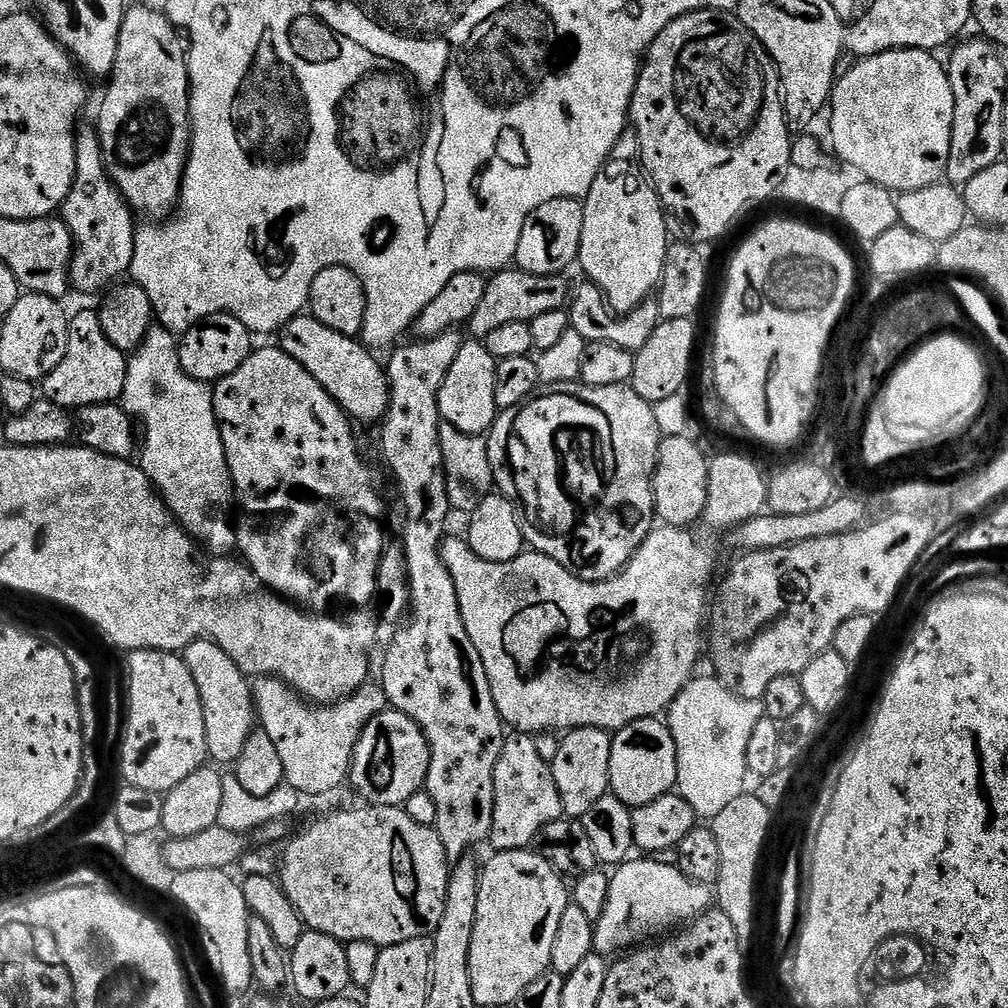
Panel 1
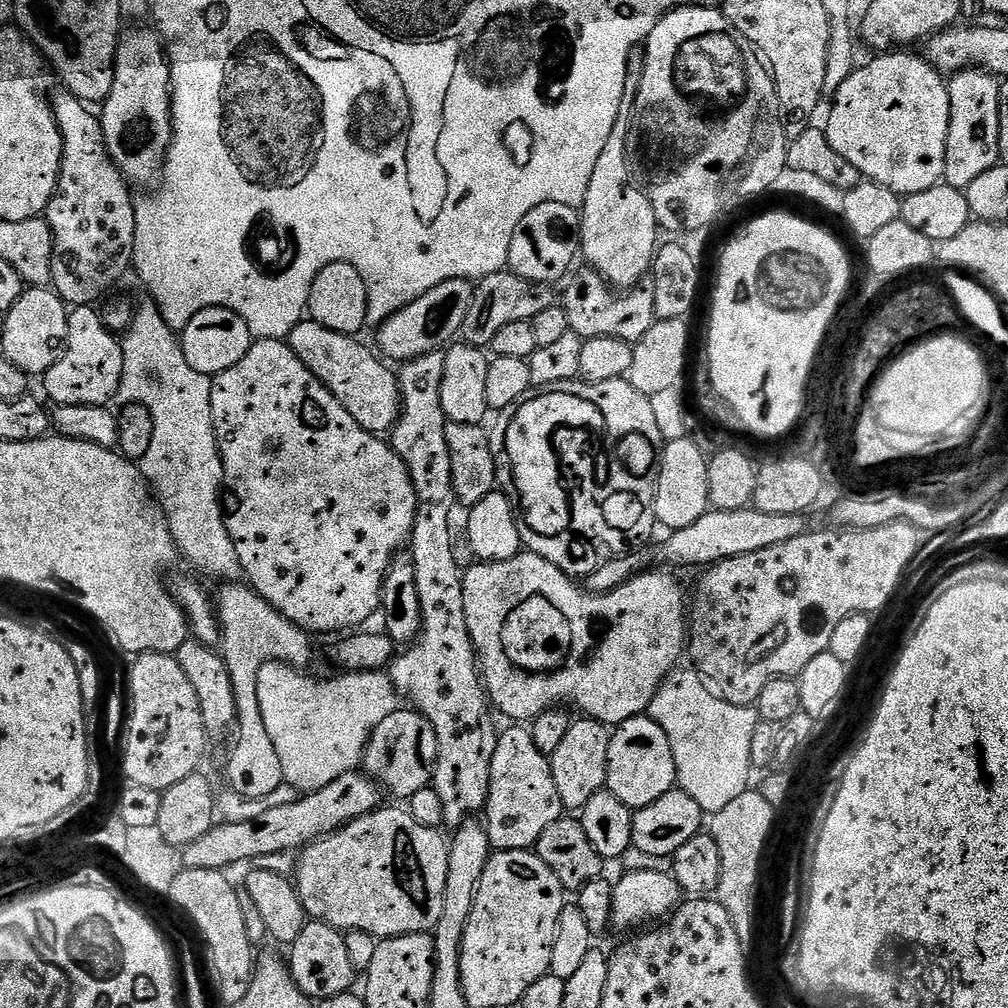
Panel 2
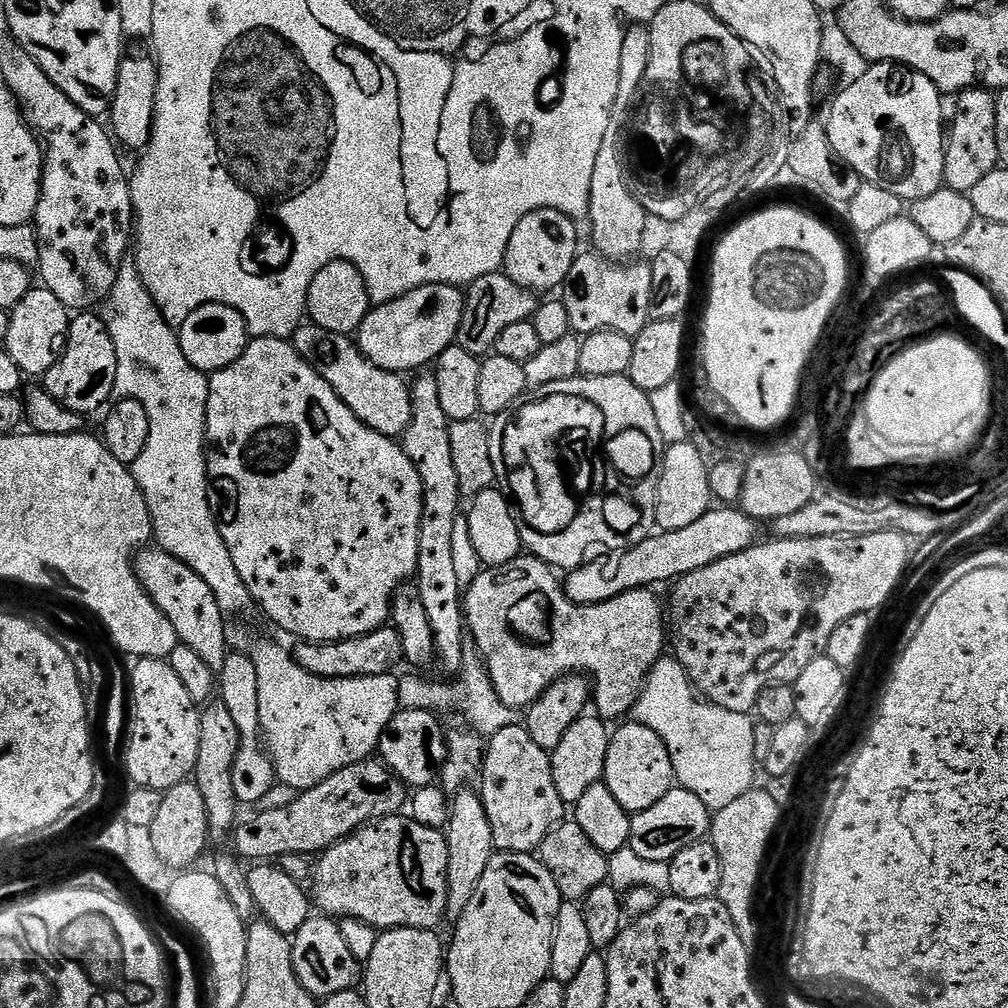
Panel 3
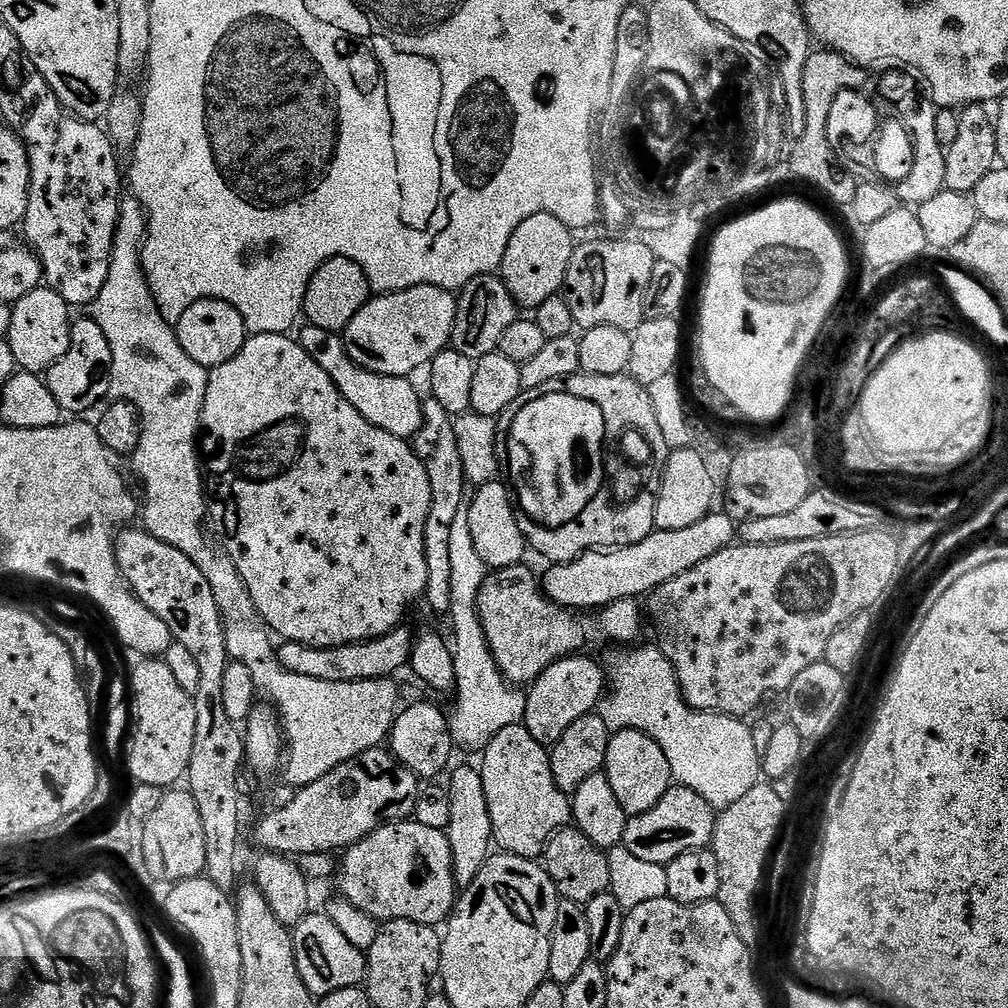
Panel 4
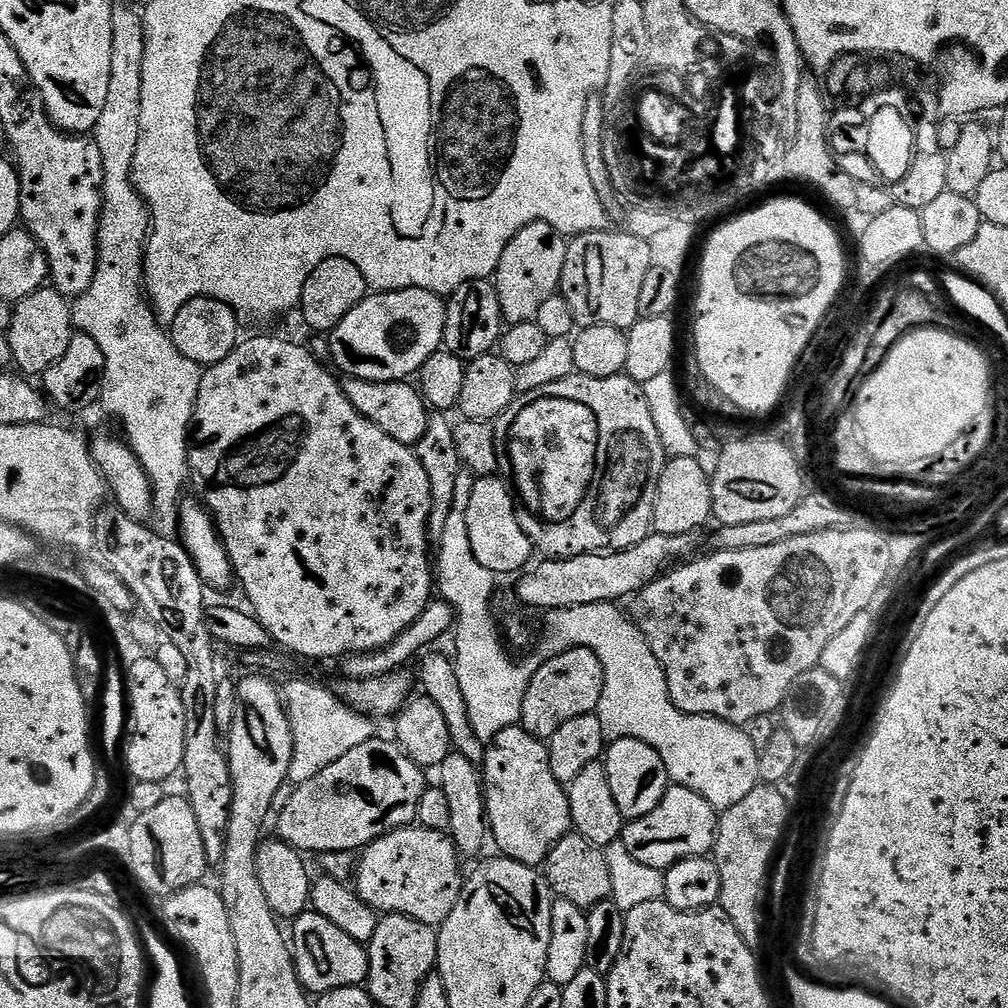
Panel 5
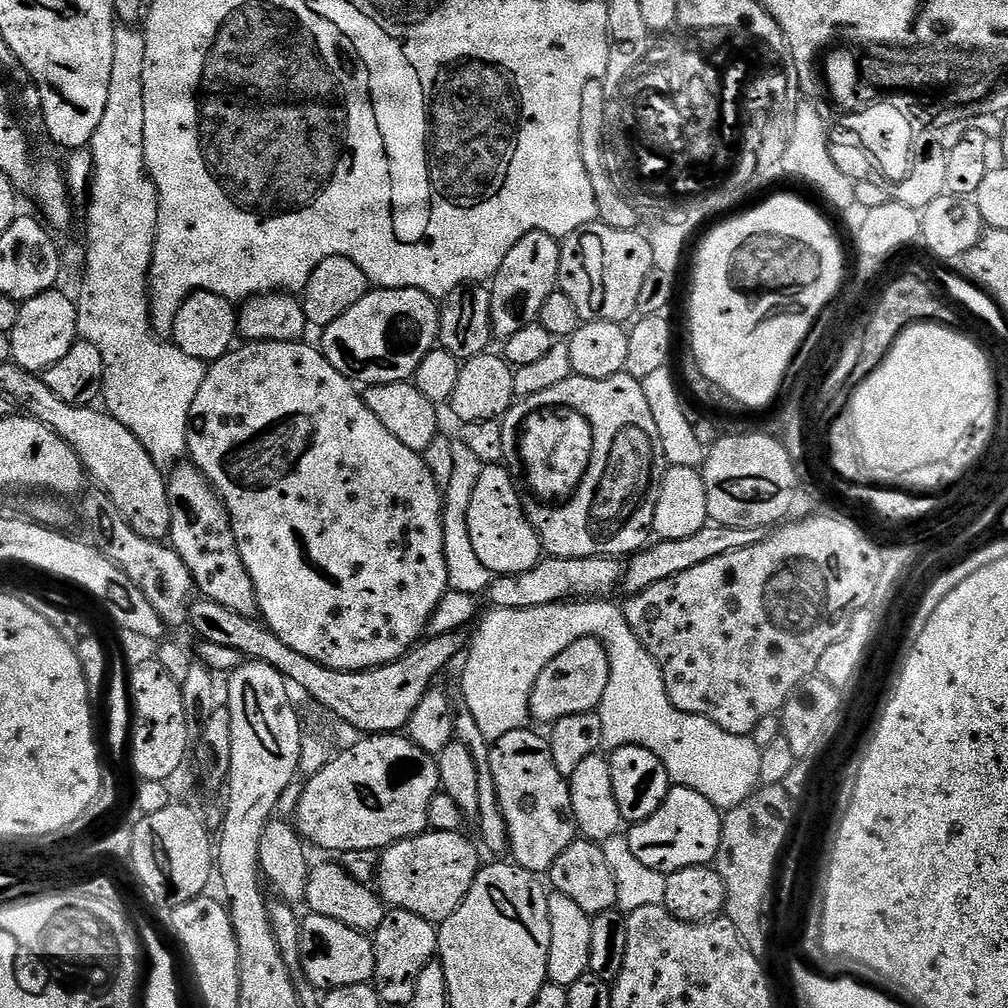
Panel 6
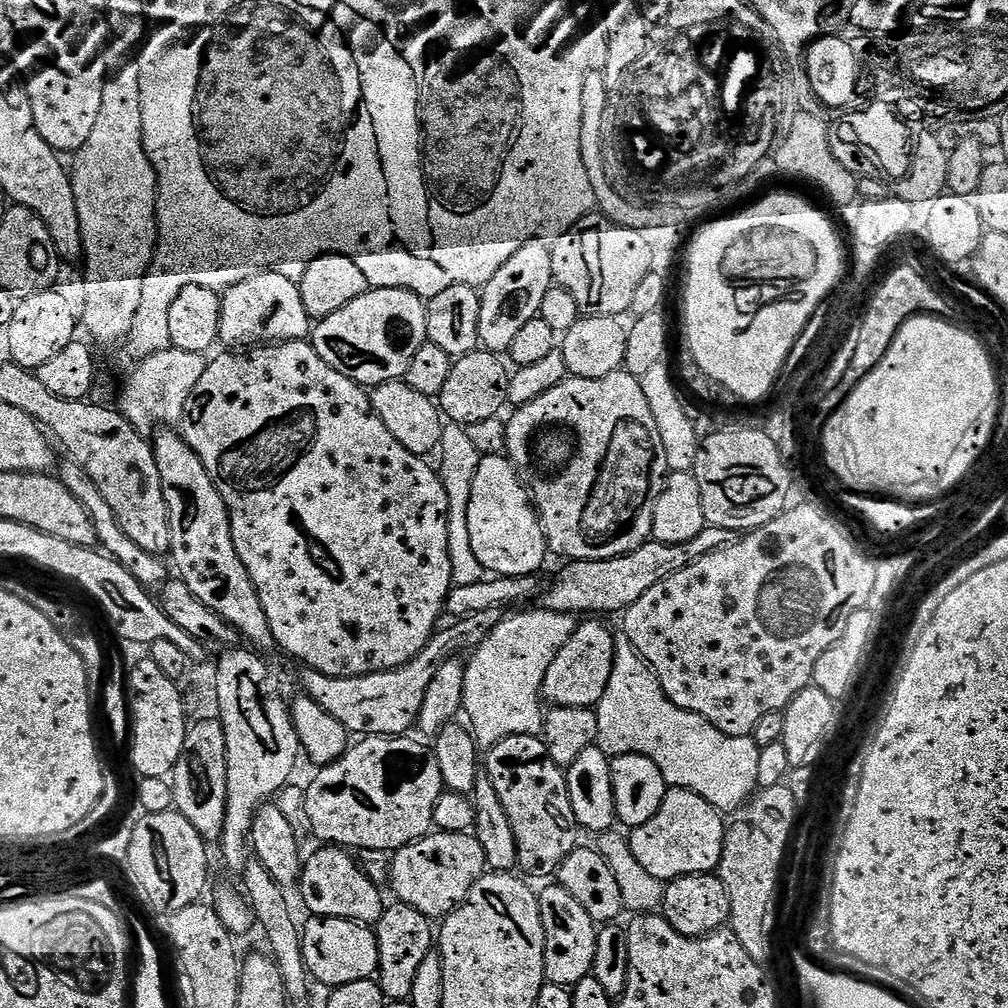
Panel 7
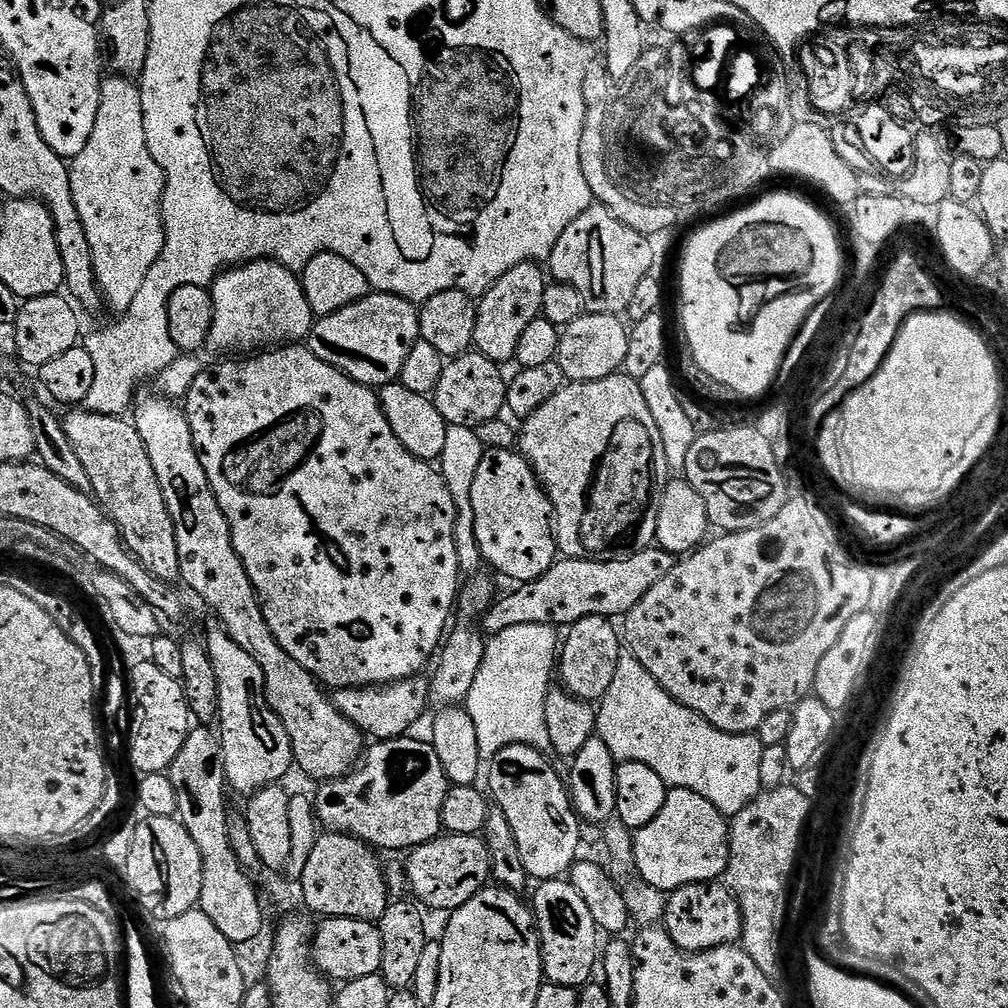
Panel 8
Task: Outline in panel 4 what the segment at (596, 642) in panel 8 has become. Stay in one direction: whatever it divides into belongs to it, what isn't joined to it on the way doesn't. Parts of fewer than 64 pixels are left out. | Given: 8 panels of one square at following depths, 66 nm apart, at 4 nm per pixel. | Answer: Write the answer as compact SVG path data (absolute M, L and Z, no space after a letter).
M583 656L564 657L551 664L539 679L533 681L527 691L523 725L534 740L550 748L578 718L591 715L600 700L602 687L607 687L608 678L604 669Z

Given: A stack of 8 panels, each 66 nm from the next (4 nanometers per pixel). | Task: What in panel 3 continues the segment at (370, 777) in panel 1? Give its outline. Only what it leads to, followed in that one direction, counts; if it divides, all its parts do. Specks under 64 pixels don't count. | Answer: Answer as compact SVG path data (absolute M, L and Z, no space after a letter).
M419 706L407 708L397 712L390 726L386 726L380 739L378 756L405 786L415 790L437 783L444 759L448 756L448 737L445 725L436 721L435 711Z

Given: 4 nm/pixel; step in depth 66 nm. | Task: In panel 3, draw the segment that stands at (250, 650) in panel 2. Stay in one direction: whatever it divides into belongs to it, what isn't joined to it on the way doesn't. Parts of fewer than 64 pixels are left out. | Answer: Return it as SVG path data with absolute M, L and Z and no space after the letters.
M230 654L224 663L222 675L224 675L224 680L222 676L218 696L226 706L226 710L230 710L230 718L234 718L234 724L238 728L240 736L238 758L232 767L236 797L241 805L254 806L276 783L272 757L264 749L264 742L261 738L260 719L258 718L257 674L249 656Z

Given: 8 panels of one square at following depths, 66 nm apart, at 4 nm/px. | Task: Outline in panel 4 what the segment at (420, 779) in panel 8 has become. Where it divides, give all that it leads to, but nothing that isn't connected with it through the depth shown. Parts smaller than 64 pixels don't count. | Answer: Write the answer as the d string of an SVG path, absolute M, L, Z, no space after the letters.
M387 747L371 748L358 754L358 758L330 770L326 778L318 778L318 782L299 789L294 800L283 808L271 809L269 816L262 817L256 824L256 844L265 853L279 852L293 857L315 852L339 853L359 844L383 824L409 819L414 810L416 793L421 787L421 781L416 775L400 763Z

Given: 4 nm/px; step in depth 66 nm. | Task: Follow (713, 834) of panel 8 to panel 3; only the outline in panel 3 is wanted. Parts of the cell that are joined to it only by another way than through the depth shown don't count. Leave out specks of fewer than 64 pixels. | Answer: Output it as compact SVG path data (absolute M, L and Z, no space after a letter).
M674 786L666 794L662 794L662 798L658 798L658 802L650 806L650 810L642 810L632 816L628 847L632 848L638 857L648 859L650 862L662 863L672 860L674 854L678 854L678 850L686 850L686 846L694 846L694 842L703 840L709 835L712 818L713 813L702 802L702 798L698 798L698 794L690 794L690 790Z

